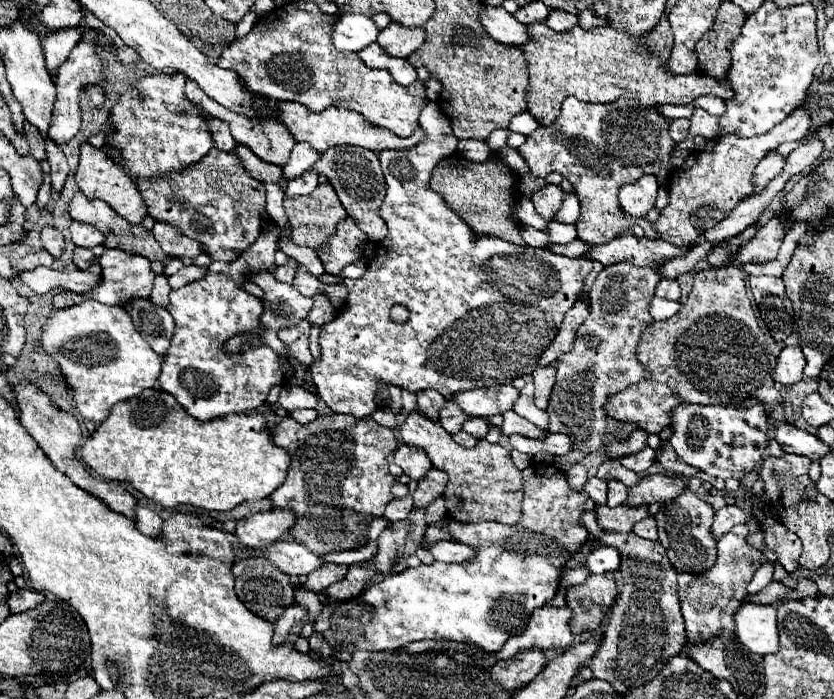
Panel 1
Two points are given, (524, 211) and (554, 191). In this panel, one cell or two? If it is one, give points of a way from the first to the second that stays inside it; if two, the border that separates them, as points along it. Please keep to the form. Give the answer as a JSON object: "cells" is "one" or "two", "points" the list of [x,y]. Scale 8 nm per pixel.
{"cells":"two","points":[[529,200],[534,204],[536,211],[542,217],[552,220]]}

